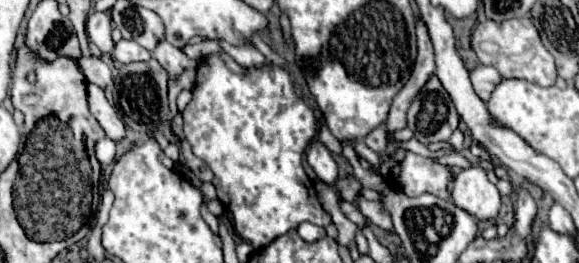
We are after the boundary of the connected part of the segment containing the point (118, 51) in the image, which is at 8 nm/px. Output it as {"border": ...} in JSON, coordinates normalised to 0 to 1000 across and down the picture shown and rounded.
{"border":[[[209,152],[209,160],[199,167],[195,221],[199,221],[206,243],[247,236],[247,228],[257,228],[257,221],[261,221],[261,198],[250,190],[247,175],[240,175],[240,167],[230,160],[230,152]]]}

